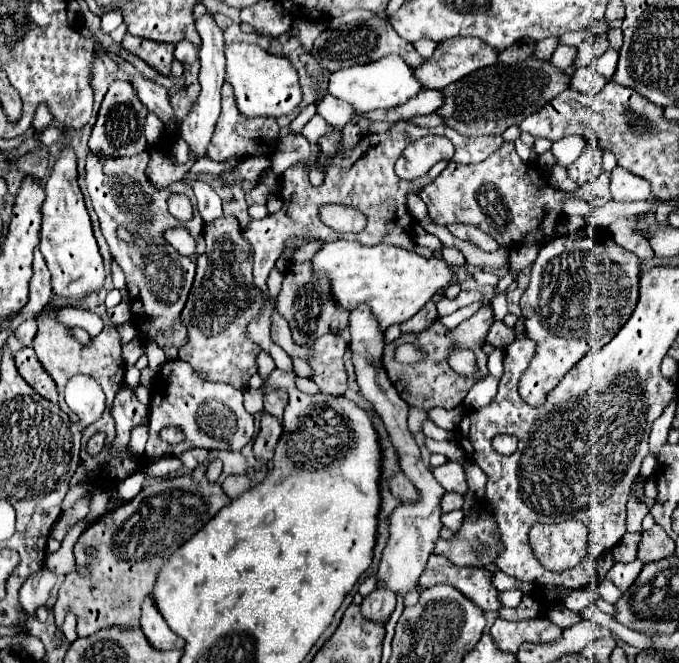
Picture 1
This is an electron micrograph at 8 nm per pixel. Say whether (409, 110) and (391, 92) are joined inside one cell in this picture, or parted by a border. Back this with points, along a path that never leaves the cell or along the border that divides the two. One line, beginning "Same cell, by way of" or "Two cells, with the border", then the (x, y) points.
Two cells, with the border (362, 115), (378, 109), (386, 110), (403, 105), (423, 88)

